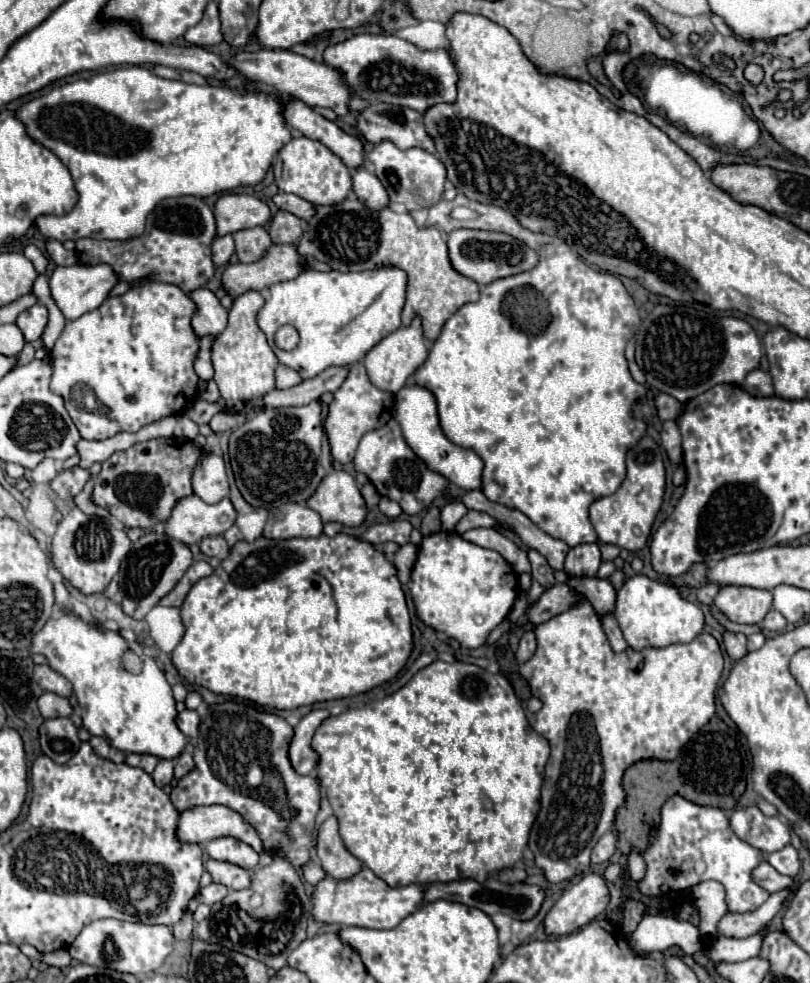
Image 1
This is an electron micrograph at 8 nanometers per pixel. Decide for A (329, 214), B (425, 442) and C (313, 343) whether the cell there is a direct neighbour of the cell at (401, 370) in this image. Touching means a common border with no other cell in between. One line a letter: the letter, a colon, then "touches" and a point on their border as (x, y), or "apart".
A: touches (421, 327)
B: touches (403, 387)
C: touches (379, 341)

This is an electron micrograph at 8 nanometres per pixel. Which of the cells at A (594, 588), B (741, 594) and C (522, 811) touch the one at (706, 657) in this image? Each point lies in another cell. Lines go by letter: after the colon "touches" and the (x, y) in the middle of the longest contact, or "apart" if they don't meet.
A: touches (591, 606)
B: apart
C: touches (543, 775)

